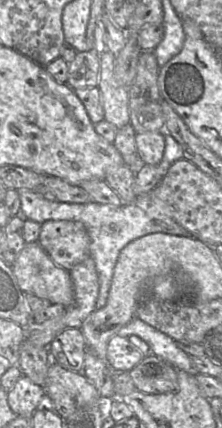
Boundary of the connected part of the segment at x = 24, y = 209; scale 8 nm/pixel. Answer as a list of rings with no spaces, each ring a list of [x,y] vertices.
[[[18,189],[18,194],[20,215],[26,220],[33,220],[41,224],[49,220],[72,220],[84,224],[90,237],[90,256],[94,260],[99,277],[96,309],[101,309],[106,304],[117,259],[121,250],[129,242],[153,233],[193,236],[175,220],[161,212],[159,206],[155,204],[154,194],[150,194],[150,192],[137,195],[134,202],[121,206],[100,204],[92,200],[84,204],[51,201],[28,189]]]

